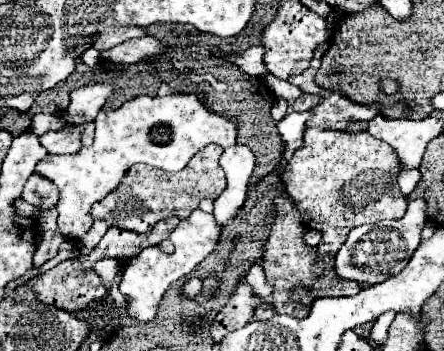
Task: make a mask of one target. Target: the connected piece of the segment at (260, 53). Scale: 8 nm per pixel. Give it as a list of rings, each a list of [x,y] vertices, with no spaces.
[[[262,45],[250,47],[244,53],[238,53],[238,55],[222,55],[218,49],[214,49],[214,55],[228,59],[230,63],[238,65],[244,73],[254,75],[254,77],[262,77],[262,75],[268,73],[266,71],[266,65],[264,65],[264,59],[262,59],[264,57],[264,47]]]

